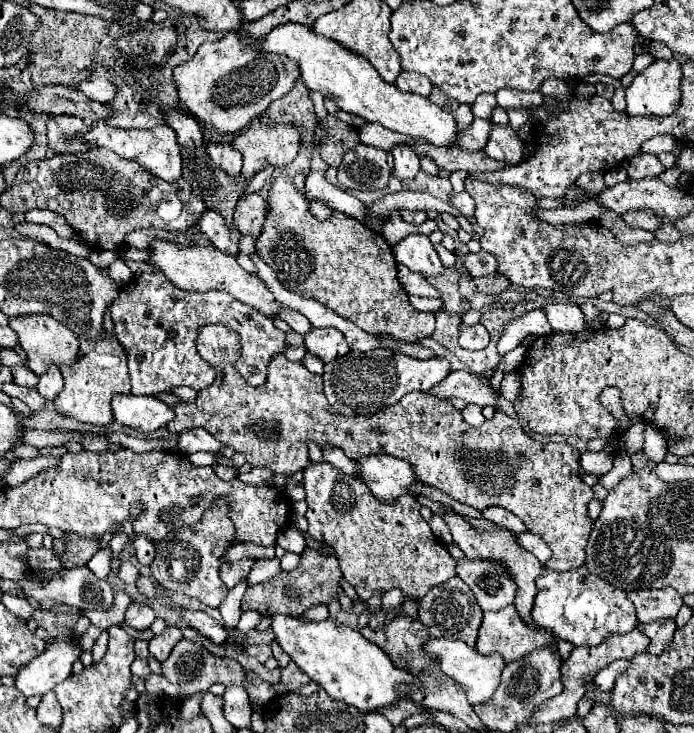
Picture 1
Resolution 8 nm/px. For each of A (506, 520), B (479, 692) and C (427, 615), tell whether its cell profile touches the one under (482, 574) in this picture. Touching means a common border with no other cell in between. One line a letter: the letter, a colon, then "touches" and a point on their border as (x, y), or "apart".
A: apart
B: apart
C: touches (472, 592)

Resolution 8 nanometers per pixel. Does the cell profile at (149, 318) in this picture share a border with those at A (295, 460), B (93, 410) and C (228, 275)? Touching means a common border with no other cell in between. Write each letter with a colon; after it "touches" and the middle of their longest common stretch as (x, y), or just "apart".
A: touches (235, 359)
B: touches (126, 359)
C: touches (214, 290)

